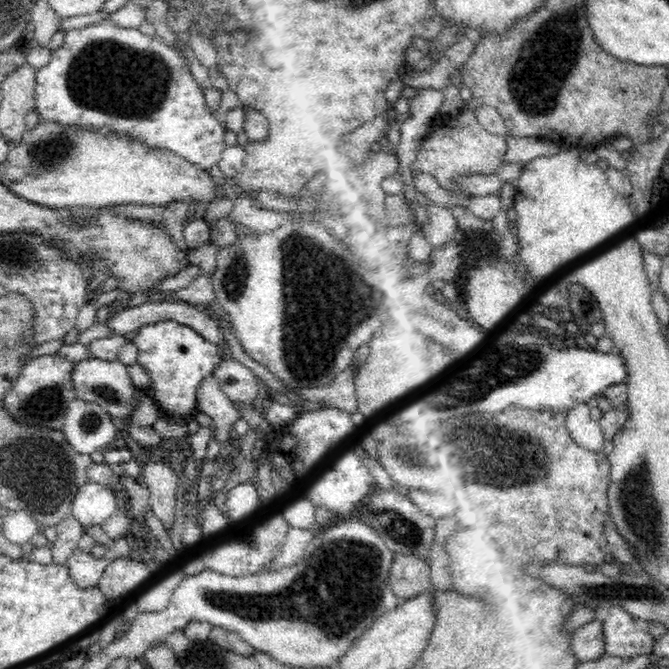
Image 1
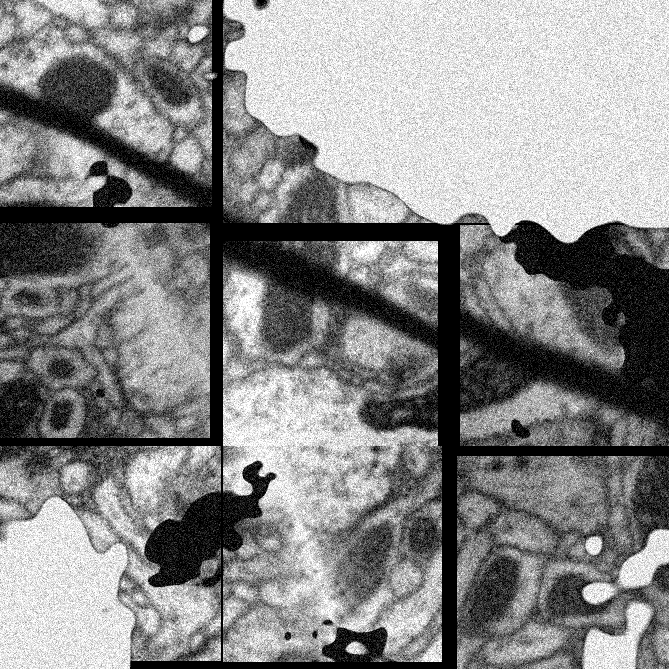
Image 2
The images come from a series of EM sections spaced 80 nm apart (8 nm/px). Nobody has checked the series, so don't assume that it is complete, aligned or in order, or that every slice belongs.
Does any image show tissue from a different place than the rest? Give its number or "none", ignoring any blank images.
none

